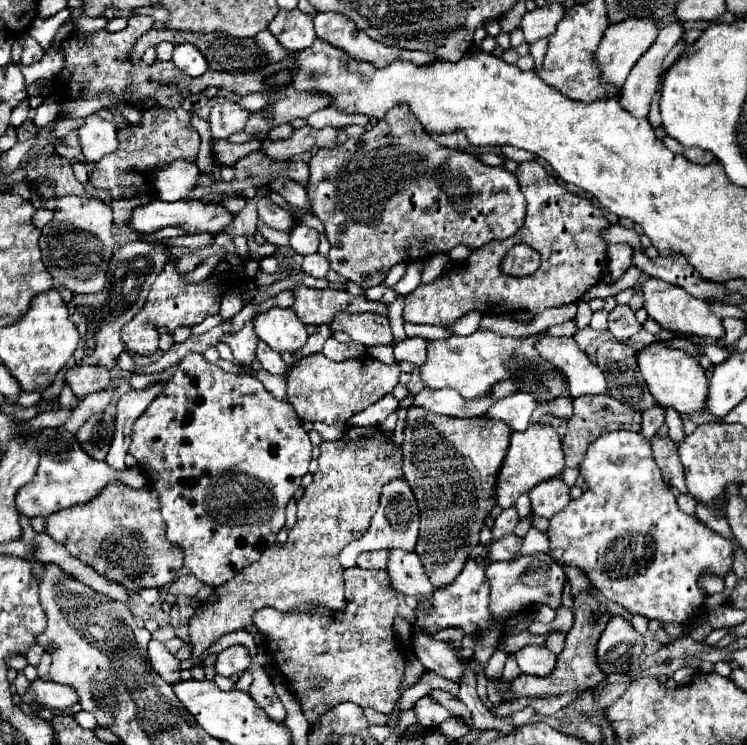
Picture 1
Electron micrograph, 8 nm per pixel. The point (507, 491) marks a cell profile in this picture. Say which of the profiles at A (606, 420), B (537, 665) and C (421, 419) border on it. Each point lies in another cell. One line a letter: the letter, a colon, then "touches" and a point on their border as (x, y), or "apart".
A: touches (562, 453)
B: apart
C: touches (499, 469)

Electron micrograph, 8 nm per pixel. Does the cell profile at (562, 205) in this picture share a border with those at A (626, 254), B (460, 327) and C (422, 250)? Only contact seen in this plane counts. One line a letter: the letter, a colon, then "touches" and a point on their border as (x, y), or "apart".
A: touches (607, 254)
B: touches (463, 314)
C: touches (523, 221)

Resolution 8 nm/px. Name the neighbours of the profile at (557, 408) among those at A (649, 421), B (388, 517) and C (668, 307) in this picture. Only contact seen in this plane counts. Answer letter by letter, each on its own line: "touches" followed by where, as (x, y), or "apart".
A: apart
B: apart
C: apart

